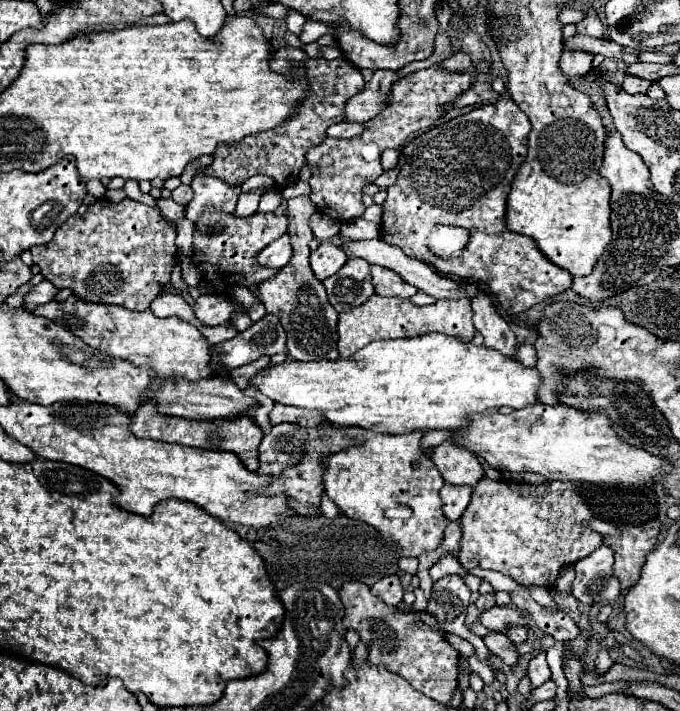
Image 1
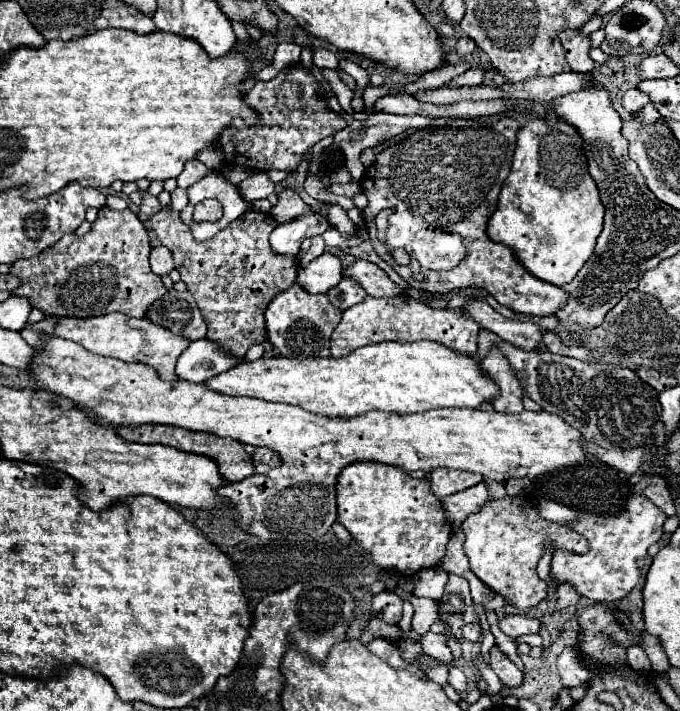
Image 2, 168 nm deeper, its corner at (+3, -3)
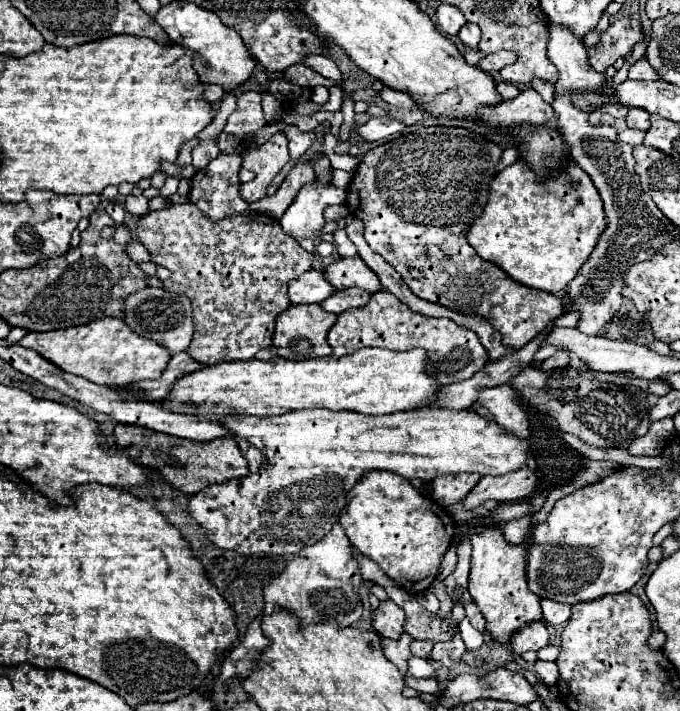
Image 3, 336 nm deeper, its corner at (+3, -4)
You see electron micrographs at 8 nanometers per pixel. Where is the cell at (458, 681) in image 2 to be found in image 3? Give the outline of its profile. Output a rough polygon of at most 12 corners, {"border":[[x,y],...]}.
{"border":[[412,641],[410,651],[416,657],[428,657],[434,643]]}

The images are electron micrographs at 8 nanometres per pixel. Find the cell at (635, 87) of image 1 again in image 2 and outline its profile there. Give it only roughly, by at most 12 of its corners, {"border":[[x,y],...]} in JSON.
{"border":[[638,88],[626,90],[622,104],[628,112],[640,112],[650,98]]}

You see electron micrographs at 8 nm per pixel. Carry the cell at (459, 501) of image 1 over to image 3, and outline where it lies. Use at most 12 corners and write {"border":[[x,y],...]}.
{"border":[[528,465],[500,477],[482,477],[462,501],[468,509],[486,499],[528,499],[538,477]]}

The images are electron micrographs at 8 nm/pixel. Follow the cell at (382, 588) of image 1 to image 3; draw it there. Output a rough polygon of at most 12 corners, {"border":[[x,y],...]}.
{"border":[[382,601],[374,629],[388,639],[404,633],[404,611]]}

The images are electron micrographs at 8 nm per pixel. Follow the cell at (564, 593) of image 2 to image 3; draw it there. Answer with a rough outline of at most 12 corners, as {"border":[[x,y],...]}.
{"border":[[542,599],[544,621],[560,625],[570,619],[570,607]]}

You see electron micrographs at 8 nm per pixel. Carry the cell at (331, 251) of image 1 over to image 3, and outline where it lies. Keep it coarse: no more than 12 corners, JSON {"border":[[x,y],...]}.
{"border":[[310,269],[288,283],[290,305],[322,303],[334,293],[330,283]]}

